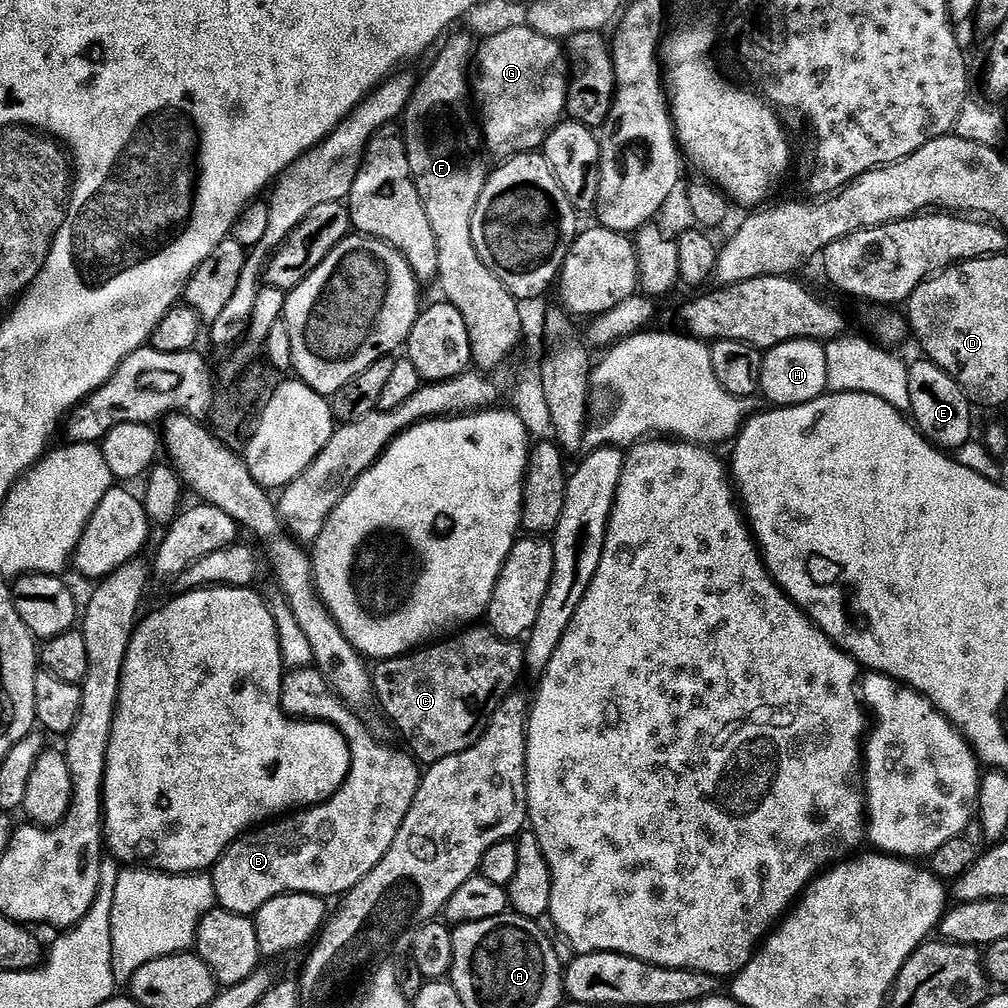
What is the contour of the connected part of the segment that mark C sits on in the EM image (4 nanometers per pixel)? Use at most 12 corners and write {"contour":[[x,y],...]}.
{"contour":[[472,626],[372,672],[421,765],[483,736],[524,648]]}

